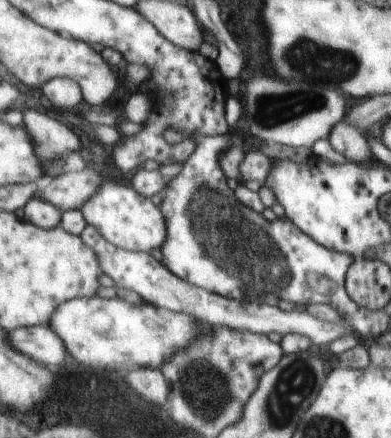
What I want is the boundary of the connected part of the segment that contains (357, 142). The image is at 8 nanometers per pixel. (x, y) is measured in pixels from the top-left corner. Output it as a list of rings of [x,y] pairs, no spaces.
[[[338,122],[328,136],[328,142],[334,150],[338,150],[340,154],[344,154],[346,160],[354,160],[354,162],[366,162],[366,158],[370,156],[366,140],[362,138],[362,134],[358,134],[358,130],[346,122]]]

